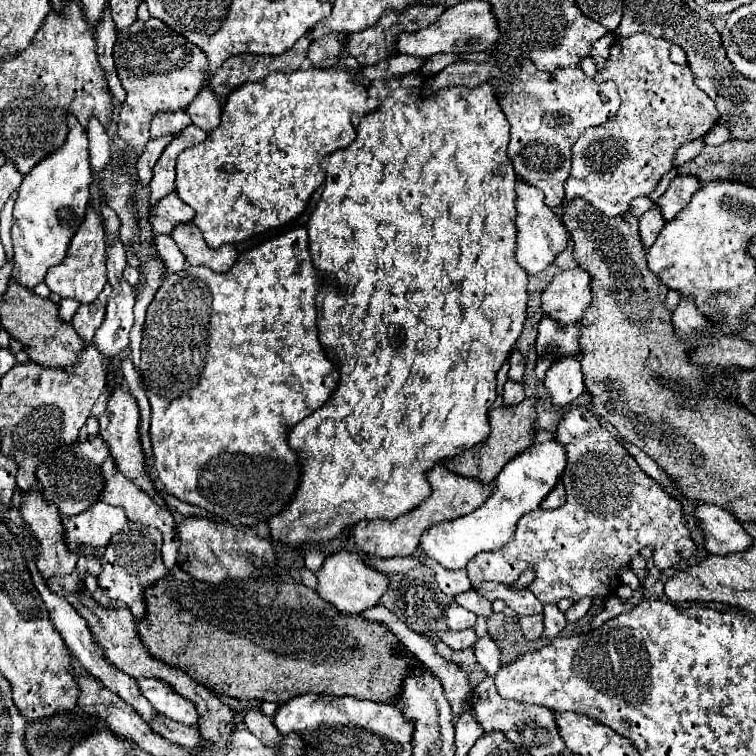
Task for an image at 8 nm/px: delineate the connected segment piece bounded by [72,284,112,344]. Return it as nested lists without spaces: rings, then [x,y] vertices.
[[[106,284],[104,290],[98,294],[98,298],[96,298],[94,302],[90,302],[90,304],[82,304],[82,306],[78,308],[78,312],[74,314],[74,318],[72,318],[74,330],[76,330],[76,332],[82,336],[82,340],[88,342],[88,344],[92,342],[96,330],[100,328],[100,324],[102,324],[102,320],[104,320],[106,300],[108,300],[110,292],[112,292],[112,286]]]

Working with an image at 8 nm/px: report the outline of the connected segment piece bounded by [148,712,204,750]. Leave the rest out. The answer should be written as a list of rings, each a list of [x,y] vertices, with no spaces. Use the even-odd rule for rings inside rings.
[[[160,712],[154,714],[152,720],[148,720],[148,726],[150,726],[152,732],[156,732],[156,734],[164,736],[166,740],[170,740],[174,744],[180,744],[188,750],[194,750],[194,748],[202,746],[202,742],[204,742],[198,734],[198,728],[190,728],[186,724],[180,724],[180,722],[172,720],[172,718],[168,718]]]

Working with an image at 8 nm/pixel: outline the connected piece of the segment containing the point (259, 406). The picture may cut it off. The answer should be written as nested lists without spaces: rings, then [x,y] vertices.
[[[294,228],[282,236],[266,240],[264,244],[252,250],[242,252],[236,264],[224,274],[216,274],[206,266],[188,266],[186,270],[178,274],[170,274],[162,282],[162,288],[158,288],[146,312],[140,370],[142,370],[146,394],[150,398],[150,440],[152,440],[152,450],[154,450],[156,476],[164,484],[164,490],[168,494],[176,496],[182,502],[206,508],[208,512],[228,520],[232,526],[240,526],[240,528],[258,526],[262,522],[268,522],[272,516],[280,514],[292,502],[300,486],[302,464],[300,464],[298,452],[292,450],[288,444],[288,434],[300,420],[304,420],[308,414],[318,410],[330,398],[340,378],[338,364],[334,364],[328,358],[326,348],[318,342],[316,296],[322,288],[322,276],[312,264],[308,243],[306,228]]]

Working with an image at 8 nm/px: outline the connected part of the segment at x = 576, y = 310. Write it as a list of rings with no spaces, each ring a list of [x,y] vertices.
[[[582,268],[554,276],[542,294],[542,312],[562,324],[580,320],[592,302],[590,280],[592,276]]]

